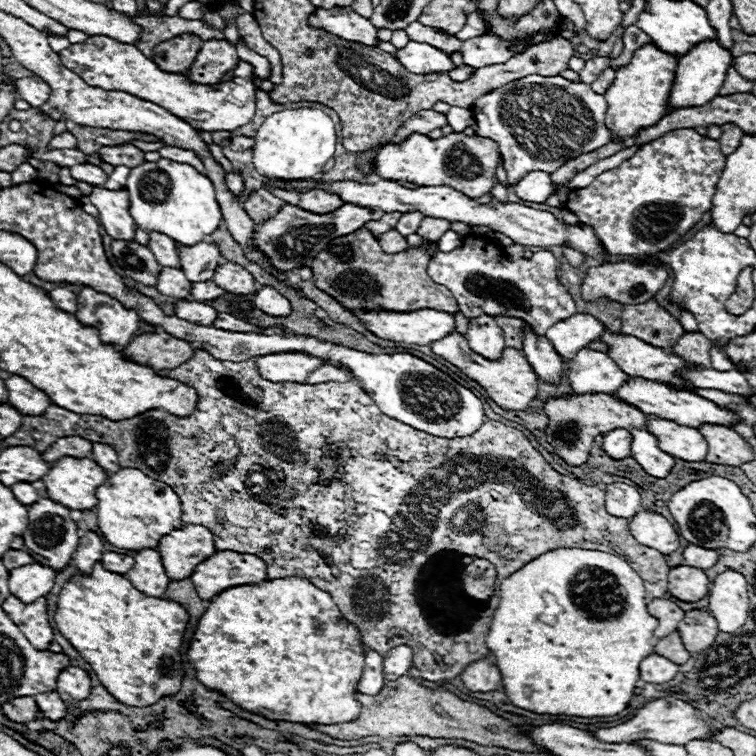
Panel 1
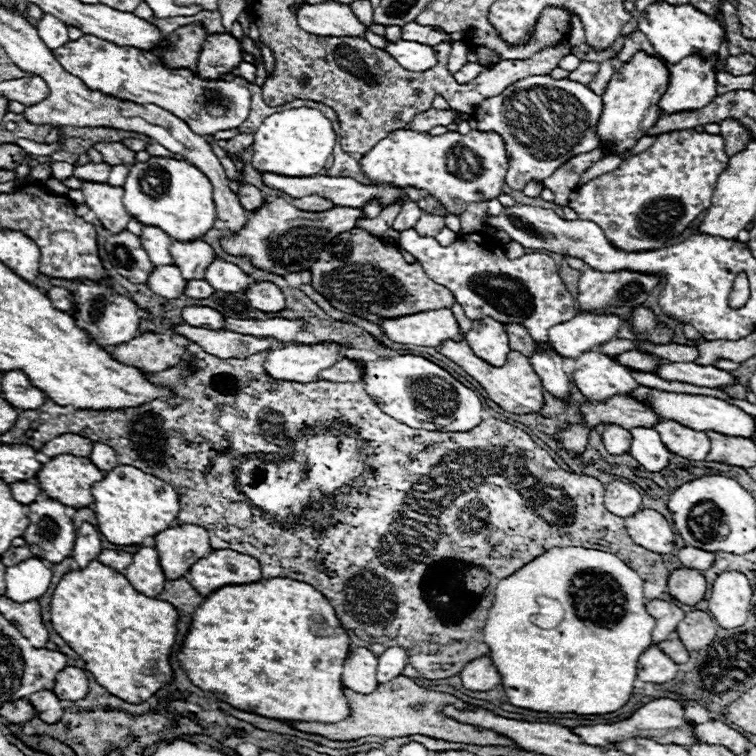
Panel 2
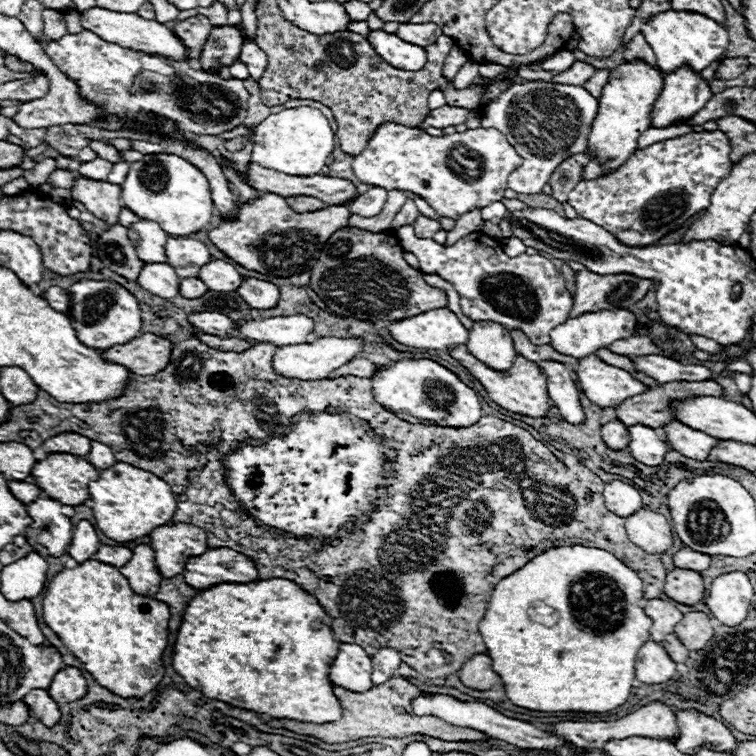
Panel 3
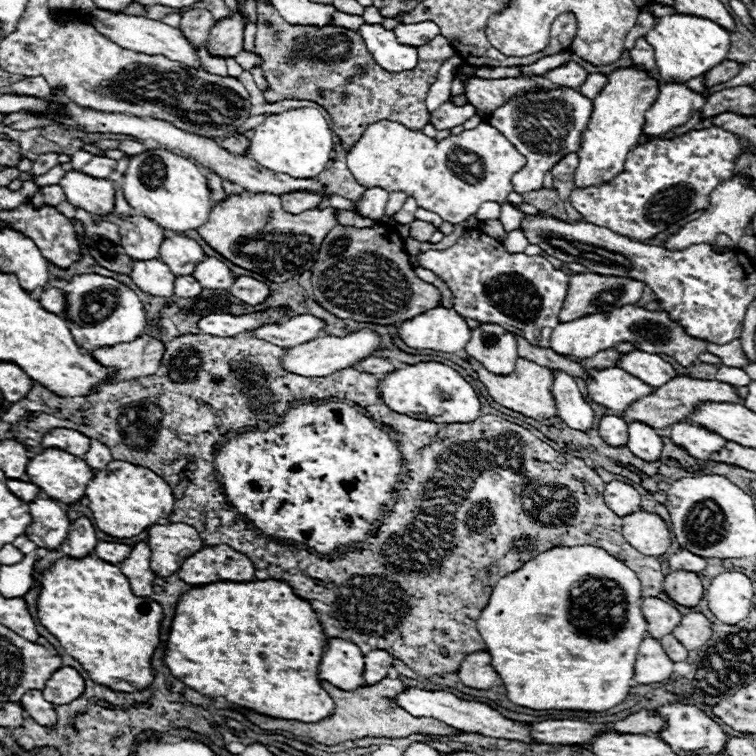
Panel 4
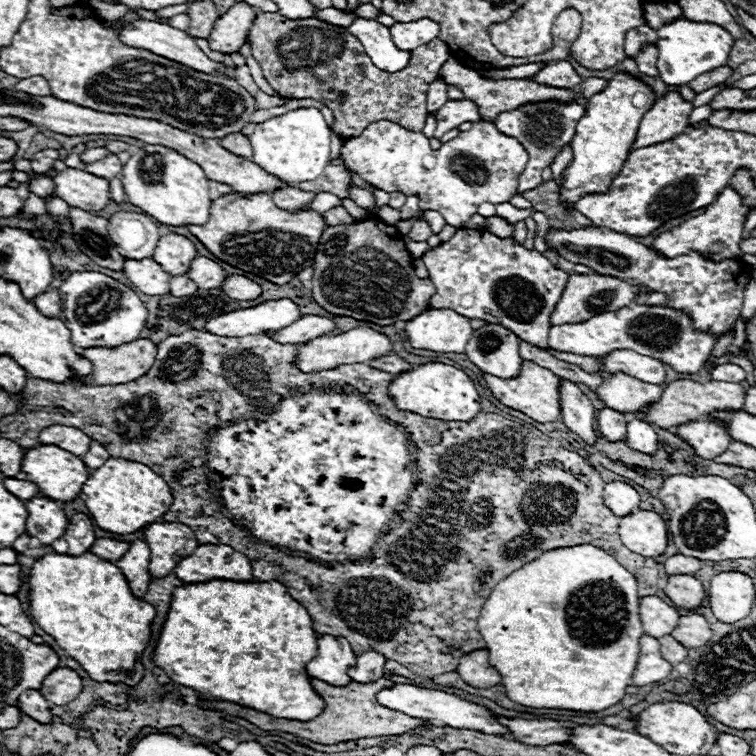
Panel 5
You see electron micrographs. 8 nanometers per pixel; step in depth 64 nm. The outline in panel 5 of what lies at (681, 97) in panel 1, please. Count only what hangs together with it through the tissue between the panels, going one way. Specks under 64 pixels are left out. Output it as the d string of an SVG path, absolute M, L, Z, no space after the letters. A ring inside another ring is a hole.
M670 92L668 96L660 98L648 114L644 114L638 130L638 138L632 144L632 150L646 148L652 144L668 142L682 134L688 126L688 116L692 112L690 102L684 102L678 92Z

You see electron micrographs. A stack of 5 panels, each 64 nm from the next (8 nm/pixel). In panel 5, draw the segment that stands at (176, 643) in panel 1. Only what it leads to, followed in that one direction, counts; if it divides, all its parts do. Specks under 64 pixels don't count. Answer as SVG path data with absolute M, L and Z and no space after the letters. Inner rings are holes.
M50 552L32 564L26 582L30 586L30 616L92 680L124 682L126 686L140 682L138 658L150 640L150 624L156 610L130 592L118 566L90 552L82 556Z

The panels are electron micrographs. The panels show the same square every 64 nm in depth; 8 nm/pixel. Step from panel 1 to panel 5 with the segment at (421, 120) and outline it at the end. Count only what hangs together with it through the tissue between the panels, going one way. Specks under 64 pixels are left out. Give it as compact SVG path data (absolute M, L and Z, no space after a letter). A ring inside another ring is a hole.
M448 100L436 114L436 138L440 138L444 132L458 128L462 122L480 122L480 110L478 104L472 100Z

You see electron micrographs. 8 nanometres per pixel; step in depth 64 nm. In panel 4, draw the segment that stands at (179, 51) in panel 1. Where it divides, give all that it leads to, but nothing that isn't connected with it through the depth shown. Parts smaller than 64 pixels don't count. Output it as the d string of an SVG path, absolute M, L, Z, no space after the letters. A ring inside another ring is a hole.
M192 8L188 12L182 14L182 24L180 30L182 34L198 48L200 44L206 44L210 28L214 26L214 18L208 10L200 10L200 8Z

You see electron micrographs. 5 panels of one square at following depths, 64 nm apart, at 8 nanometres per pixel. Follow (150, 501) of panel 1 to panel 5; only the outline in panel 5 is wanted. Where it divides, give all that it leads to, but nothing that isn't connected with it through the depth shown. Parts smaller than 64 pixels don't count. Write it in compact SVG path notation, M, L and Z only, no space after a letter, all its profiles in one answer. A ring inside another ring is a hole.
M108 458L94 470L82 486L82 500L90 510L96 526L114 534L132 534L152 522L160 522L172 504L168 484L148 466L124 458Z

